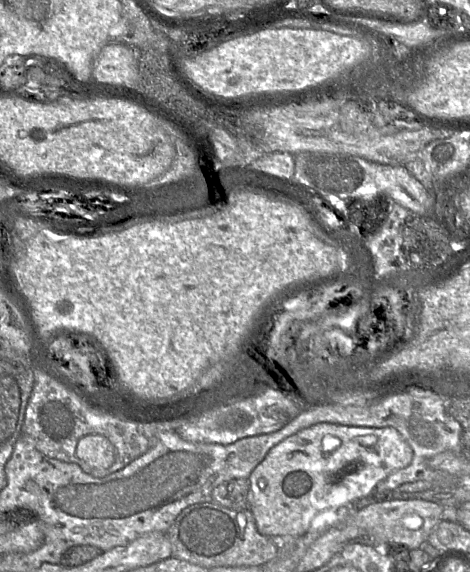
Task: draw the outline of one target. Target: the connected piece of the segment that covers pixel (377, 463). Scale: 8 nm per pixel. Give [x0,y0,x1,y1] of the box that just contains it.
[248,423,413,540]

